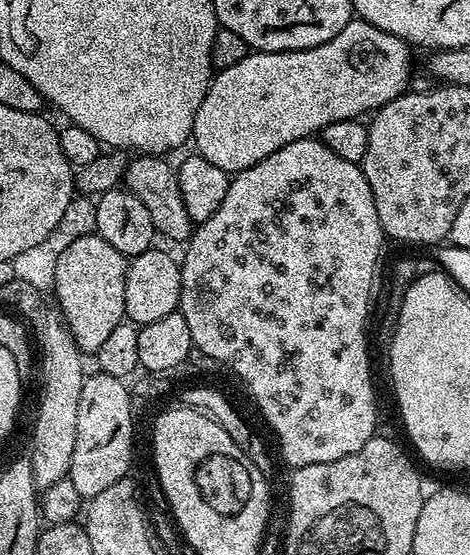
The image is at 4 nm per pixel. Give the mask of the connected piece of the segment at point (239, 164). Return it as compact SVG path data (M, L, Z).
M351 19L340 35L332 35L328 43L320 43L311 49L283 53L247 52L247 57L240 58L235 65L215 72L204 95L204 103L200 103L200 111L196 111L192 145L198 148L195 149L197 156L208 159L208 163L220 167L220 171L227 175L243 173L248 167L260 163L260 159L268 159L272 151L280 151L280 147L288 143L321 134L328 123L361 118L407 92L410 53L411 46L405 41L361 19Z

